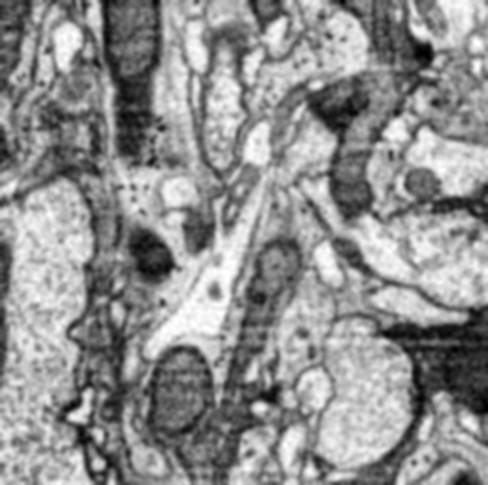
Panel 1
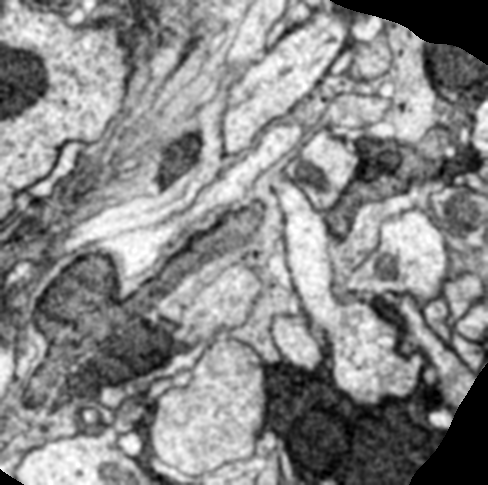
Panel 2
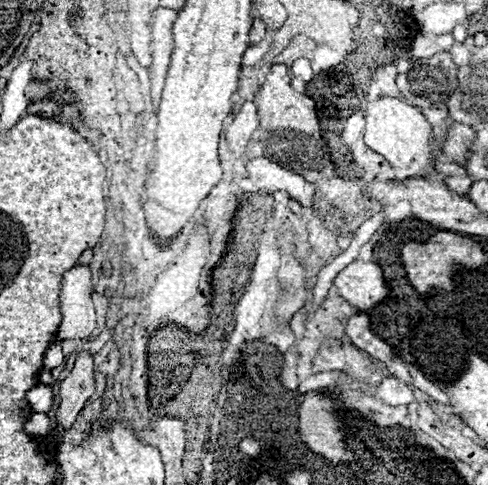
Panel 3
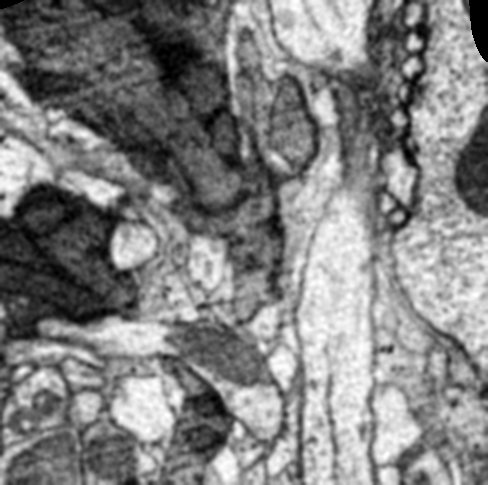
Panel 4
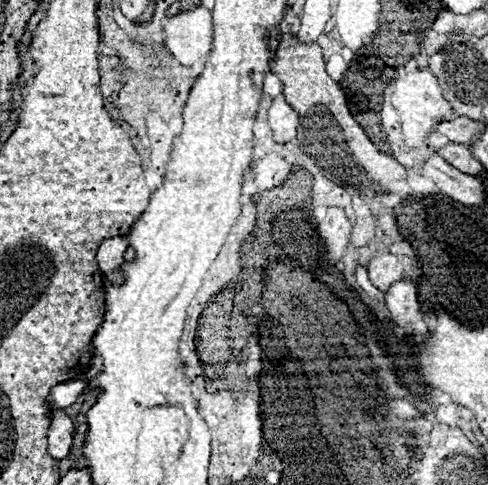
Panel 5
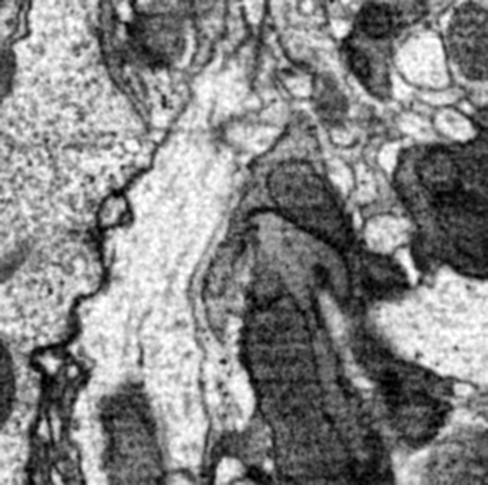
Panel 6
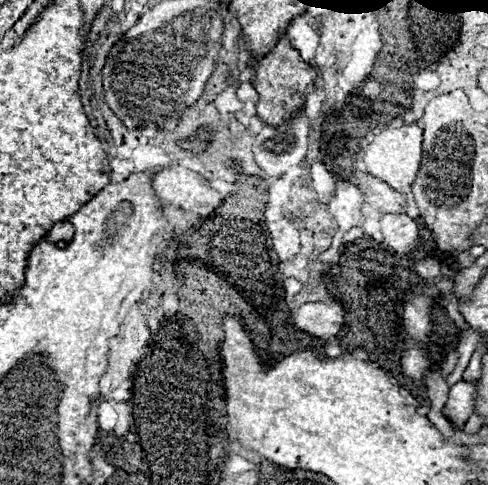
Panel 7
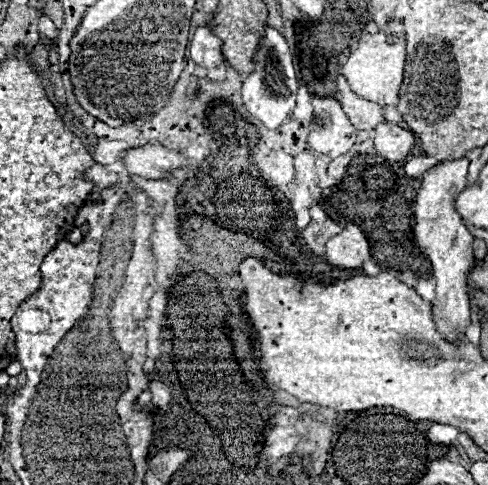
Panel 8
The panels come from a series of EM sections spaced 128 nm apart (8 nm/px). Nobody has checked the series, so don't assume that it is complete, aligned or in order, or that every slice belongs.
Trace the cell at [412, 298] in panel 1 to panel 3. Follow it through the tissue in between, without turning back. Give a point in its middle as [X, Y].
[361, 284]

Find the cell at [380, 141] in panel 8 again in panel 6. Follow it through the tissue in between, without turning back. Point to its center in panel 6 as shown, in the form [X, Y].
[452, 125]

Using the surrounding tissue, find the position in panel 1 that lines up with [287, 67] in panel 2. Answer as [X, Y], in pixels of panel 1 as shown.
[219, 75]

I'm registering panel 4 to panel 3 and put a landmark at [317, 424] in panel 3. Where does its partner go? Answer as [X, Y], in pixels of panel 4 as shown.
[130, 94]

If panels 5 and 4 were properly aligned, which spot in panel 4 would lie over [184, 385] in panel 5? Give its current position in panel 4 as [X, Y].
[315, 92]

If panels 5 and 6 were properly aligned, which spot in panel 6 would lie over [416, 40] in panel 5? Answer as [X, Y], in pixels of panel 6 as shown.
[427, 10]

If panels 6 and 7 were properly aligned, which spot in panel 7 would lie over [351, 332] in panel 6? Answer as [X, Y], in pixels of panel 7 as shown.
[260, 414]

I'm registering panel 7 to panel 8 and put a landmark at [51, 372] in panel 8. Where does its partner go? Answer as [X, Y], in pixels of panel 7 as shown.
[3, 360]

